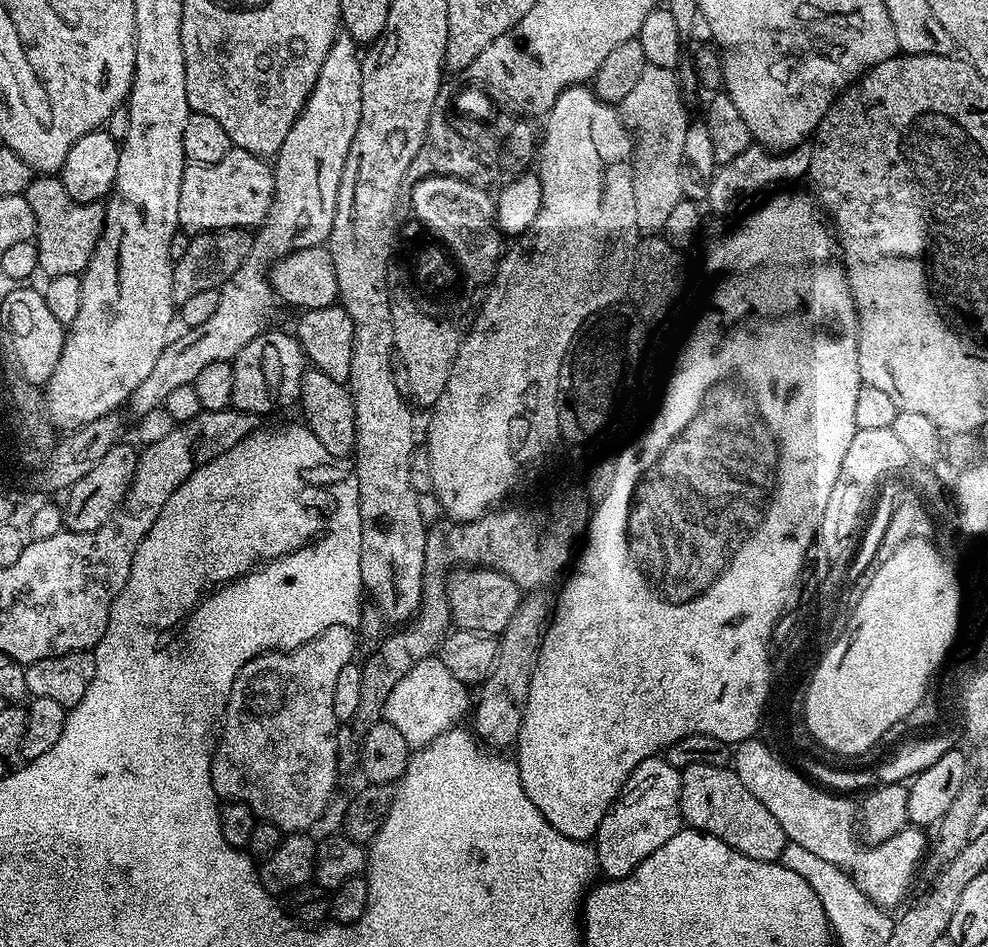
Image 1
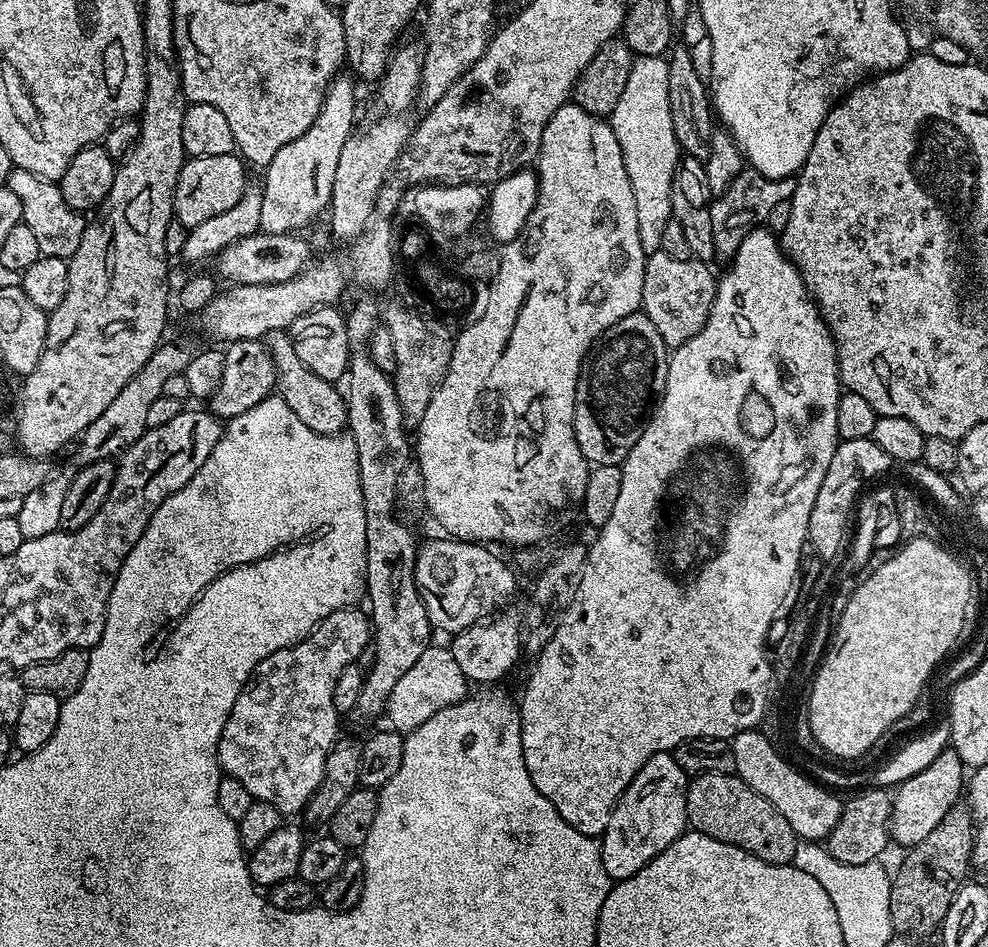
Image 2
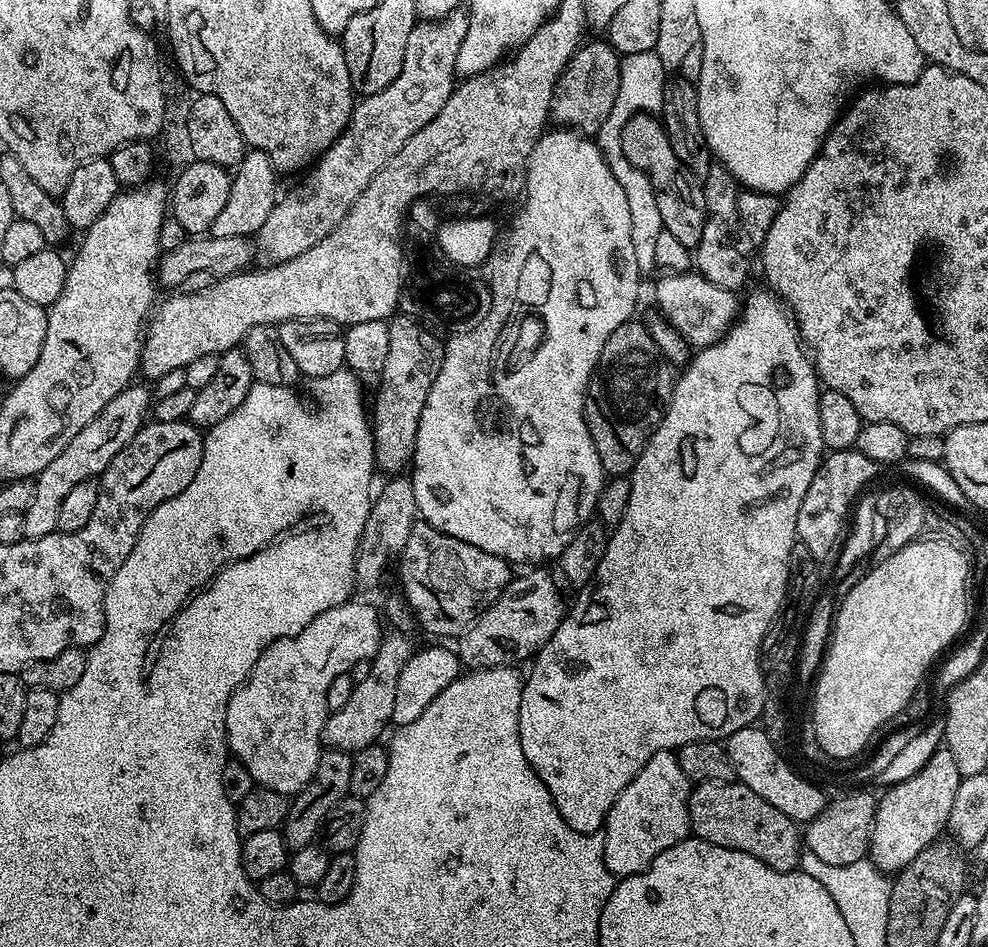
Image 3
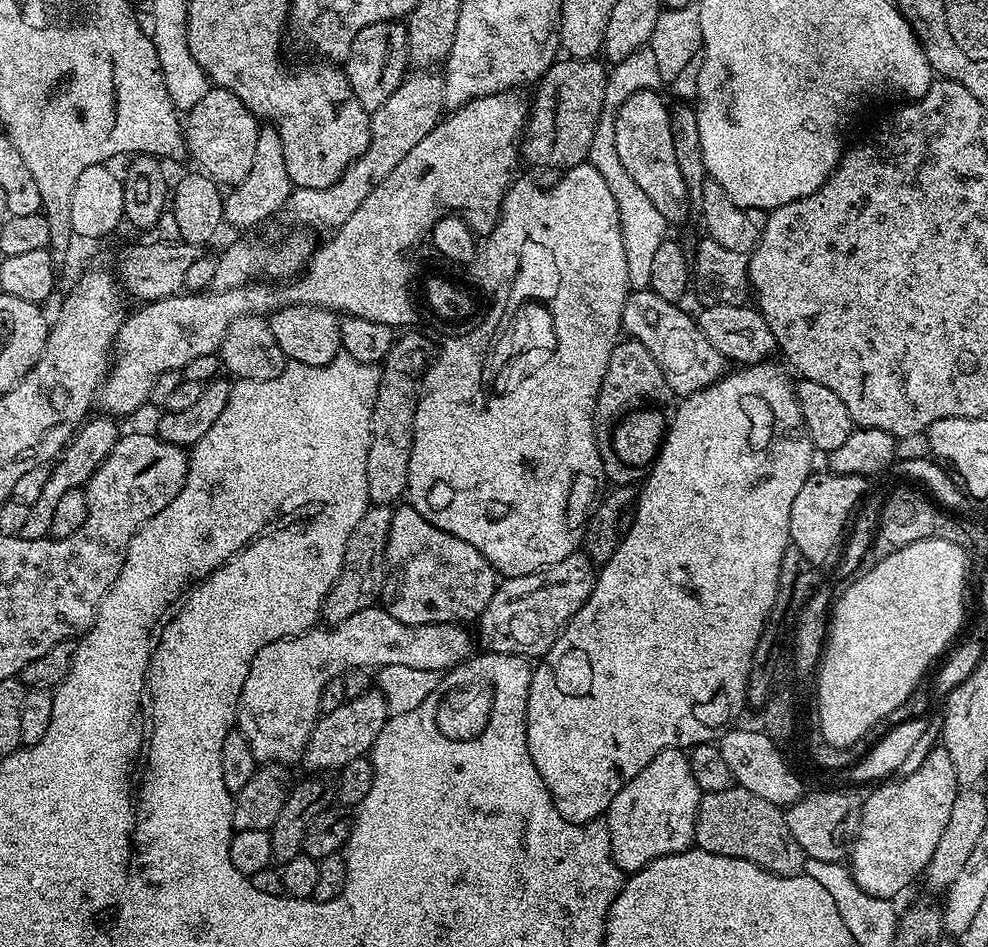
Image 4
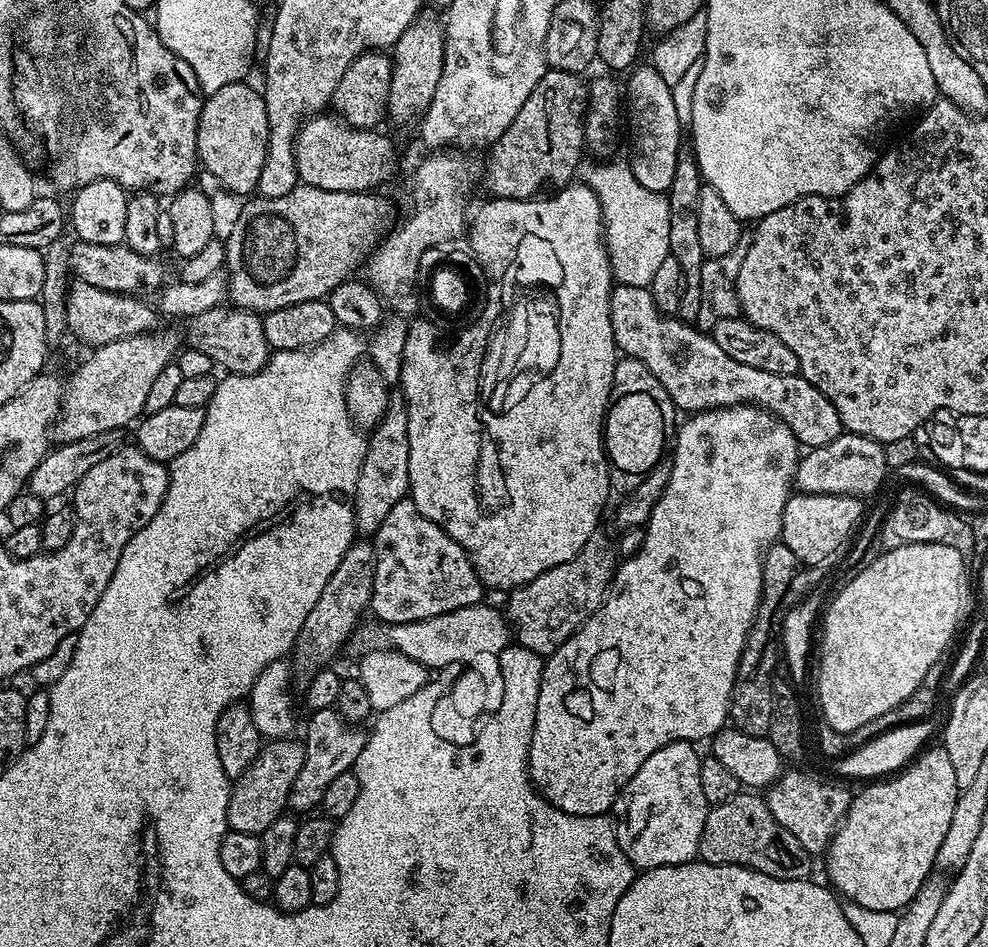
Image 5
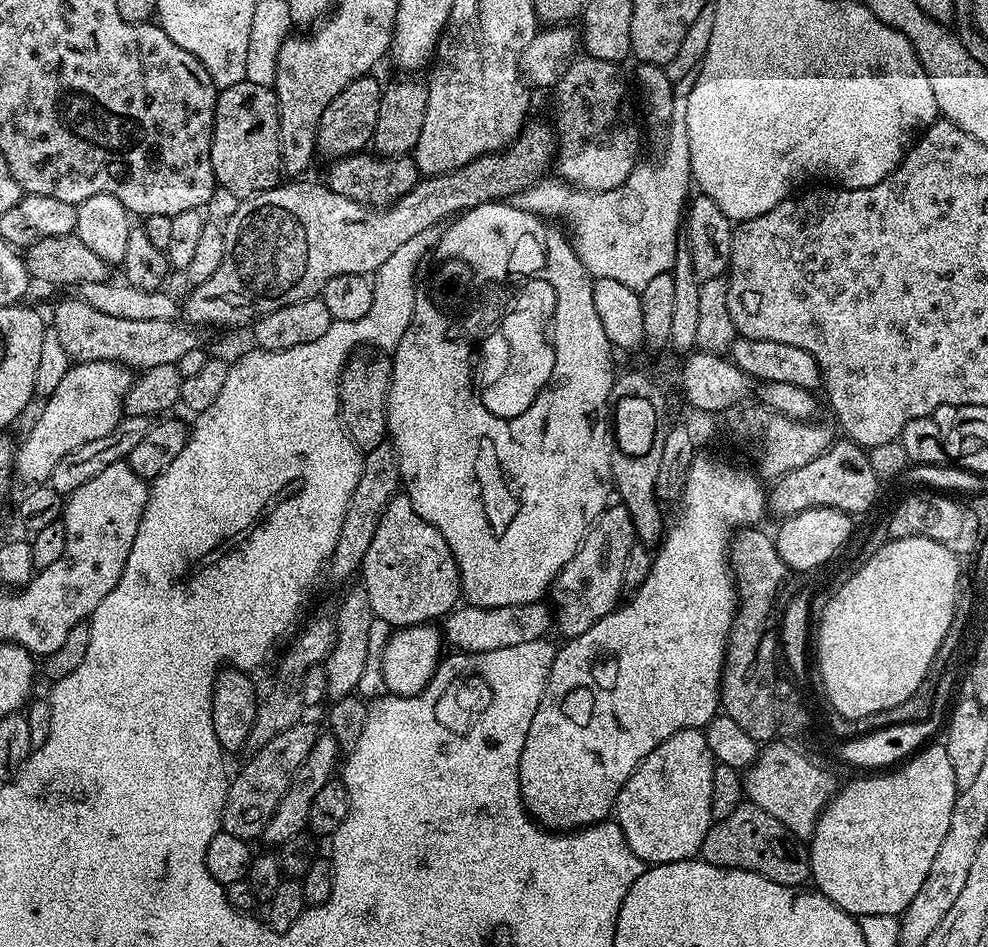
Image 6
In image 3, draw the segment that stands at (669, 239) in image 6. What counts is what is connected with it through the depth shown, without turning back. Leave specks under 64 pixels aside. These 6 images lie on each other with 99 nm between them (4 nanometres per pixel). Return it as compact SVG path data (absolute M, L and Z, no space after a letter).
M656 51L623 57L620 61L620 81L614 106L610 106L610 114L606 117L606 122L594 136L614 178L618 178L619 184L622 185L626 202L630 205L630 238L634 238L634 258L638 258L638 270L642 274L648 274L648 271L656 268L654 245L658 242L658 234L665 232L664 223L662 214L658 214L658 198L654 198L654 186L650 178L626 158L620 145L620 133L632 116L659 113L665 79L666 70L662 66L662 58L658 58Z

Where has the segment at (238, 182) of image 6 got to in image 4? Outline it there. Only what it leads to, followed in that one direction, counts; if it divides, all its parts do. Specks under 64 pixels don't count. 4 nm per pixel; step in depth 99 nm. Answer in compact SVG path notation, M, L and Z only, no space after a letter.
M212 86L202 102L187 109L182 136L186 141L186 148L188 144L189 154L201 164L197 165L204 175L212 177L221 186L231 186L242 182L242 178L250 174L261 127L261 121L253 116L250 109L229 88Z

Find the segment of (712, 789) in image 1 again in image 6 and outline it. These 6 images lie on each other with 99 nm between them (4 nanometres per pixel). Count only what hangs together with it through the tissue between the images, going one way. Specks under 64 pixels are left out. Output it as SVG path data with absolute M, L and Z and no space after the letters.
M747 802L740 804L738 810L734 810L734 814L715 821L709 826L706 838L700 847L700 856L708 864L753 872L759 876L770 878L770 882L778 882L787 888L800 888L807 885L812 875L812 863L808 860L808 848L801 840L794 834L790 834L790 830L786 830L786 826L782 826L782 822L778 822L778 818L770 818L770 814L766 814L766 810Z

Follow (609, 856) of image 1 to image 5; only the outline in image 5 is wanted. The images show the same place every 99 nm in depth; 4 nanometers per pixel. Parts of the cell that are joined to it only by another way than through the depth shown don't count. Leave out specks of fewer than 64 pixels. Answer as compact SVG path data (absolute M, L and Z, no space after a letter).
M671 740L662 750L654 750L642 766L638 766L638 774L626 782L626 786L618 794L614 805L614 823L618 846L626 854L633 868L643 870L658 866L674 866L686 864L697 859L702 838L702 826L706 826L706 814L710 805L706 802L706 794L702 794L702 774L700 773L701 753L696 753L697 745L686 740Z

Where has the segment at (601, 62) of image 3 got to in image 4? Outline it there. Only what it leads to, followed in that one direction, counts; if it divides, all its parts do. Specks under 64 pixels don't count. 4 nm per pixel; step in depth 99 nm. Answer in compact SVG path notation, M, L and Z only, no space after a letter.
M560 58L549 66L535 85L536 97L530 100L530 115L526 135L522 140L523 159L525 156L532 164L541 164L544 168L560 168L559 170L567 170L576 164L585 163L594 138L594 130L600 125L600 116L604 112L604 91L607 81L608 68L596 58Z

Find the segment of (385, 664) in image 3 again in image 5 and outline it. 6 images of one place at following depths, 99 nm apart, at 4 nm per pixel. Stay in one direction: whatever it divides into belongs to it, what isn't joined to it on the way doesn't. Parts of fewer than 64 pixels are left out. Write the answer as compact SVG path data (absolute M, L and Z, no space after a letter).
M335 708L318 710L307 717L308 729L302 735L304 745L304 761L302 770L298 770L298 778L294 778L294 786L290 786L288 808L296 814L308 814L322 802L322 794L326 794L326 786L338 778L338 774L355 769L358 754L362 754L366 739L365 729L355 723L343 720Z

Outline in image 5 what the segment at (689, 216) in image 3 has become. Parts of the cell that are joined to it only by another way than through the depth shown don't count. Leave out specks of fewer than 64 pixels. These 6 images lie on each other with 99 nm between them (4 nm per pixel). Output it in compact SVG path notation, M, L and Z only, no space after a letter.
M644 62L627 73L626 128L632 131L632 148L636 153L630 159L630 167L638 183L646 190L667 193L670 182L674 182L674 166L678 166L680 140L680 108L676 105L673 85L662 79L662 74Z

